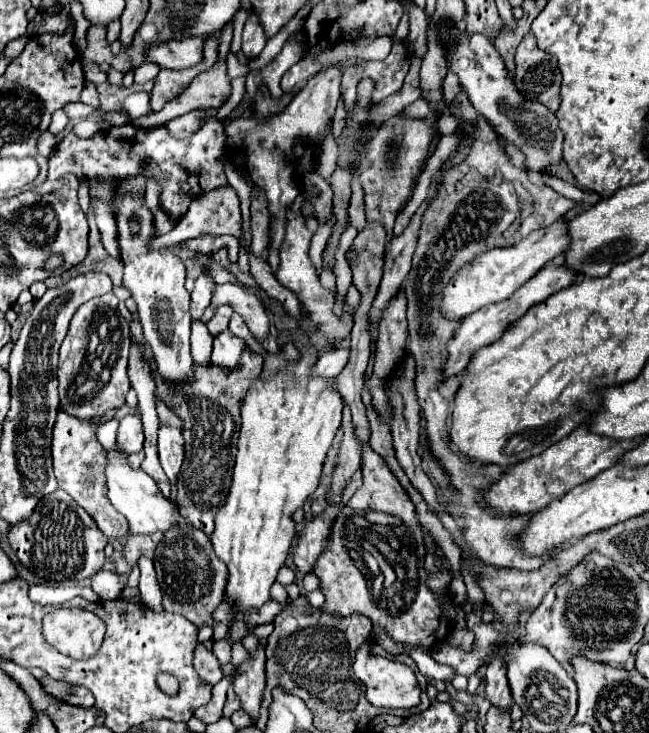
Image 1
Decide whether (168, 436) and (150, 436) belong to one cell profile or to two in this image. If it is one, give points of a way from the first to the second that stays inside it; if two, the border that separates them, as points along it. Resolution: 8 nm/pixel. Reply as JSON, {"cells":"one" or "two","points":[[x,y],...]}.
{"cells":"two","points":[[160,422],[158,430],[158,456],[161,467],[174,488]]}

